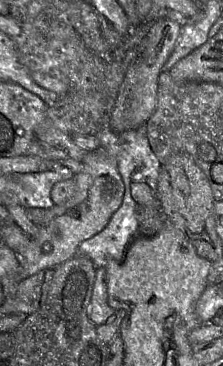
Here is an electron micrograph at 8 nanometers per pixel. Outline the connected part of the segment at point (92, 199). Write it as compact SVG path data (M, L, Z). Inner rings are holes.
M99 148L89 152L81 162L83 169L75 174L76 191L73 197L63 205L46 209L47 224L35 238L30 238L30 243L23 252L16 252L21 280L40 271L54 269L75 256L80 244L101 232L122 204L125 186L118 171L116 157L104 148Z

